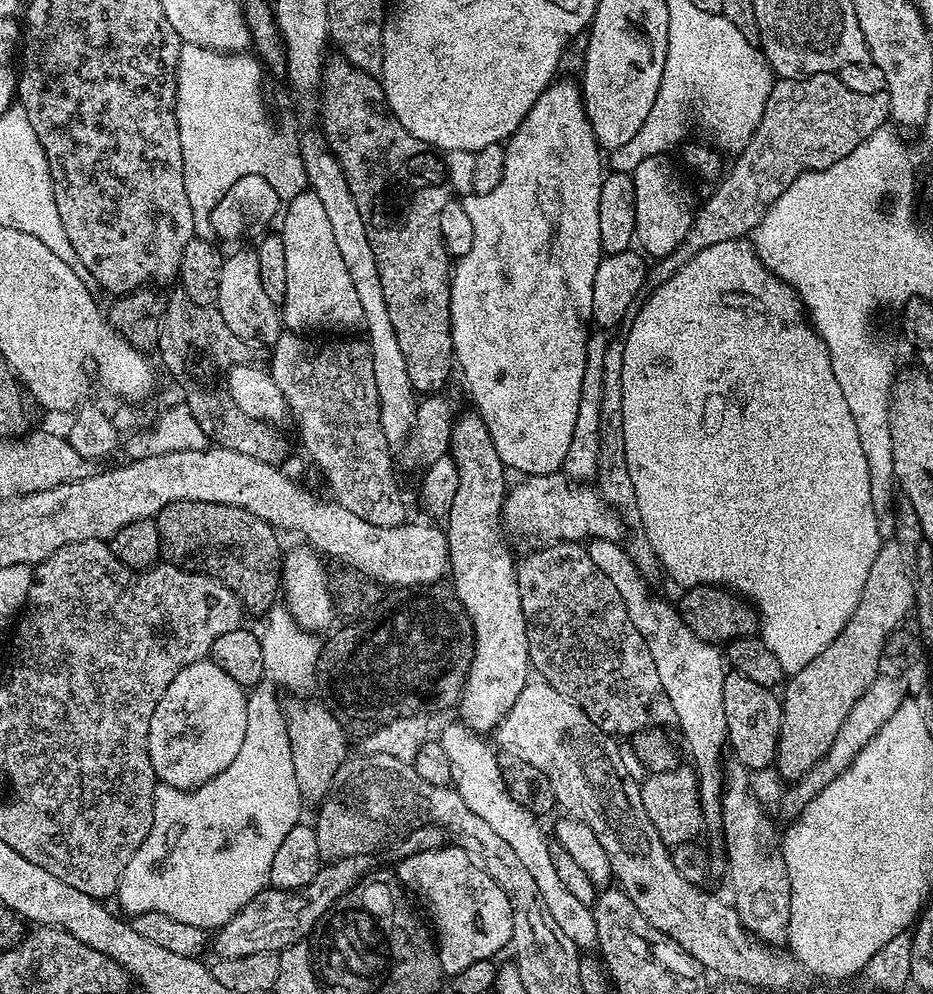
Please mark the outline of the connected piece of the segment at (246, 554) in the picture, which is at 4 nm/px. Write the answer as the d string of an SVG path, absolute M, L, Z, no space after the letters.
M174 502L168 504L154 517L158 526L160 539L160 555L169 564L177 564L188 572L202 572L205 576L212 576L222 582L240 600L245 613L261 612L267 614L272 611L281 595L281 561L282 547L277 529L265 528L252 516L244 514L244 509L230 504L218 502Z

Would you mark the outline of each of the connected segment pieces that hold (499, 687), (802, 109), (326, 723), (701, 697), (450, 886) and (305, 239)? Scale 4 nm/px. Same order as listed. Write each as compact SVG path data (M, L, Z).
M475 410L462 412L452 422L450 455L452 461L458 466L458 494L454 494L454 503L450 506L446 517L446 523L448 523L446 535L450 587L456 591L456 596L462 602L472 623L474 654L464 689L460 694L458 720L472 732L488 734L500 725L502 718L506 718L510 706L518 702L518 694L522 694L522 690L530 683L528 639L526 638L526 618L522 614L522 598L518 598L516 560L508 549L507 542L504 541L506 529L502 523L502 517L506 495L506 483L504 484L506 466L500 461L498 450L494 450L494 438L490 438L490 430L486 430L480 413Z
M835 72L803 76L801 80L777 79L770 90L770 98L766 98L766 110L762 110L762 118L754 134L750 142L746 142L746 146L733 159L736 161L733 162L728 177L726 172L723 179L715 185L716 193L704 205L696 208L696 216L692 219L690 230L686 238L682 238L680 245L669 256L657 259L651 265L647 283L652 286L665 284L681 266L688 264L690 258L694 258L694 254L702 254L706 246L747 237L758 226L758 222L762 222L764 211L788 189L800 168L805 168L807 164L810 171L821 172L824 168L834 166L834 162L846 158L846 154L850 154L854 146L862 146L862 142L866 142L866 138L870 138L874 130L889 123L889 106L890 98L887 91L876 94L855 93L843 85Z
M323 703L300 704L290 712L290 727L288 737L292 743L292 761L294 762L294 775L298 777L302 800L318 802L330 790L334 774L349 759L348 752L349 733L332 716L332 711Z
M589 539L586 544L594 566L614 582L614 587L626 602L630 622L646 638L650 646L650 658L658 669L658 679L670 706L674 706L676 724L684 731L684 740L688 743L688 752L692 755L691 763L698 775L700 802L704 805L704 824L719 825L722 820L720 798L724 794L725 769L720 768L720 755L726 752L728 731L726 730L726 706L722 702L722 686L726 675L726 660L721 649L715 644L708 644L686 622L682 622L680 609L675 603L667 604L660 596L655 596L648 589L649 581L641 576L640 571L628 557L628 551L615 540Z
M445 846L438 850L410 854L410 858L399 861L395 866L397 868L394 870L394 876L417 897L421 904L431 906L432 912L435 912L436 923L440 928L441 944L443 944L440 971L445 977L451 978L454 974L458 974L458 970L463 970L474 962L499 957L499 952L511 945L512 907L502 886L498 886L498 882L494 882L490 874L478 870L478 866L470 862L470 858L461 848Z
M306 190L302 194L291 197L282 212L284 225L278 228L282 238L282 246L286 246L286 298L282 305L283 327L290 332L301 334L336 334L339 328L352 328L362 321L362 305L358 293L354 290L354 282L346 271L346 262L342 262L342 254L334 243L334 233L326 215L325 208L318 194Z

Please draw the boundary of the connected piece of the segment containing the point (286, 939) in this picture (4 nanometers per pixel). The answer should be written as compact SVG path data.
M358 854L325 863L316 877L299 892L287 892L271 886L265 888L250 898L250 902L246 902L246 906L242 906L242 910L238 910L225 924L219 925L215 955L220 958L242 958L246 954L263 952L279 954L286 946L307 941L334 902L361 883L367 877L364 875L375 866L376 860L375 855Z

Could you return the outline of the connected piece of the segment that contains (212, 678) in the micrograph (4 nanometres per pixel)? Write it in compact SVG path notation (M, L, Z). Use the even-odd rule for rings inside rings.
M205 658L186 666L166 686L166 694L158 698L158 706L154 706L154 718L150 718L150 762L154 766L157 781L169 784L175 788L200 788L210 778L214 778L242 750L242 742L246 738L246 714L248 713L248 698L245 689L240 687L226 670L222 670L211 659Z

